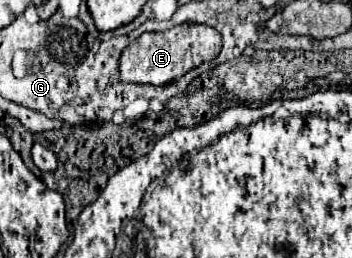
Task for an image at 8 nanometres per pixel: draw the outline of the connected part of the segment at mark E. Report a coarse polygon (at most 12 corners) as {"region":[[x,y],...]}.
{"region":[[182,23],[124,49],[120,79],[166,85],[216,59],[222,35]]}

